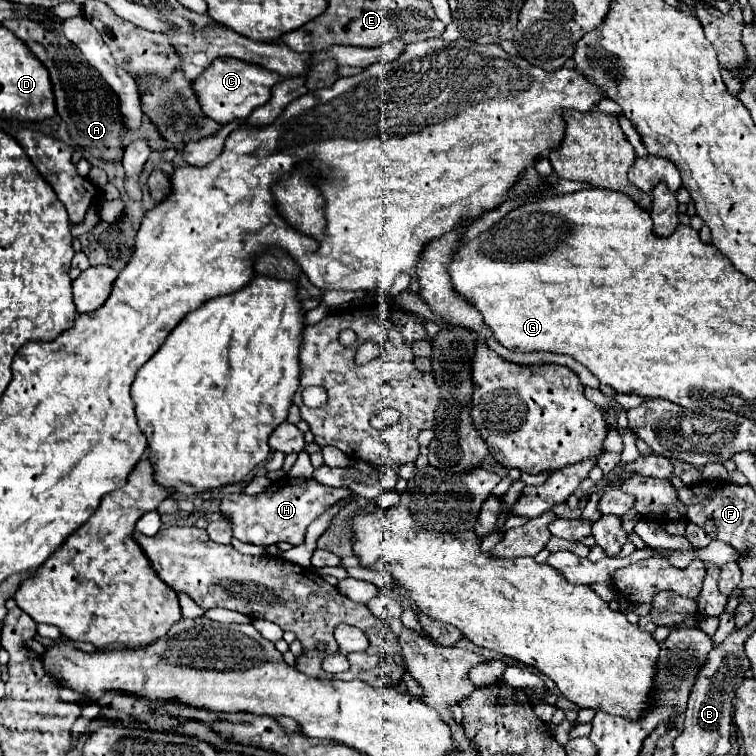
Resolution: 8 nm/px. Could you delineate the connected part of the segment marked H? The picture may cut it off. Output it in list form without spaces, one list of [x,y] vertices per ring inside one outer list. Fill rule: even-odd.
[[[282,479],[274,481],[264,493],[244,495],[230,493],[220,501],[220,511],[226,519],[230,519],[232,533],[238,541],[254,543],[254,545],[274,545],[274,543],[290,543],[302,545],[306,527],[318,519],[324,511],[334,507],[338,501],[350,497],[352,491],[348,487],[326,487],[314,479]]]

